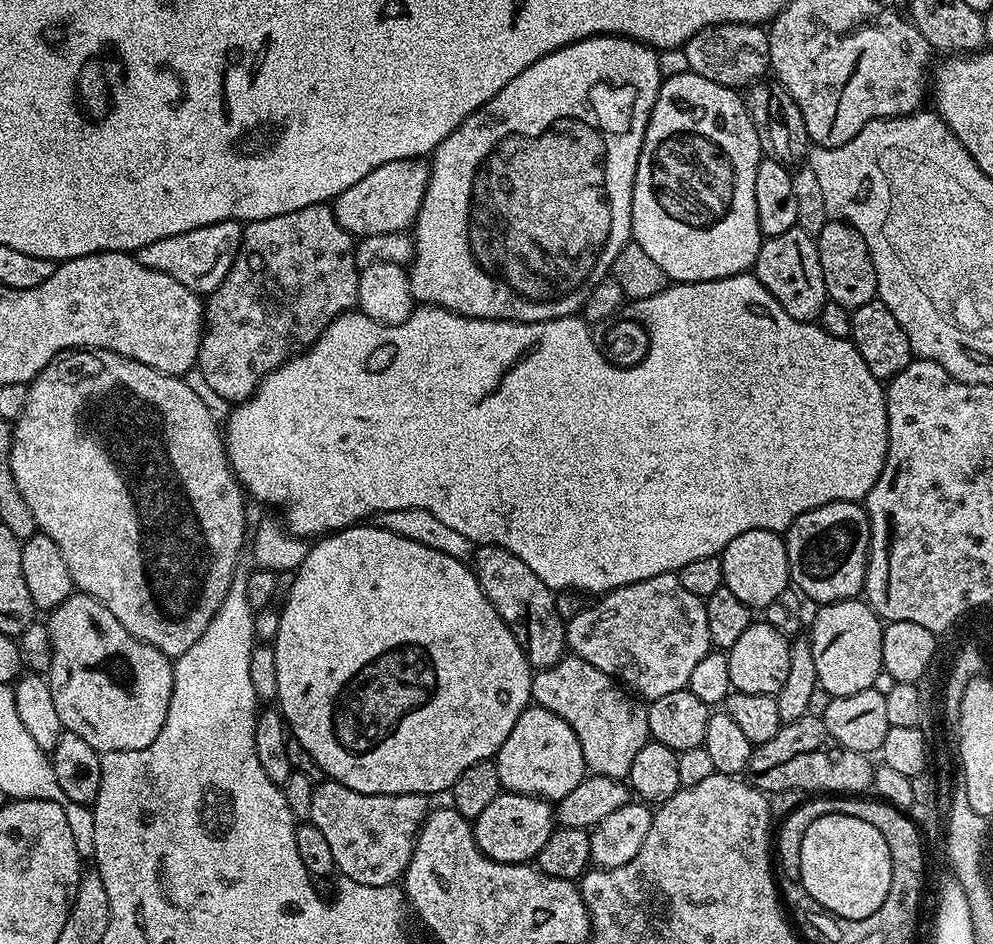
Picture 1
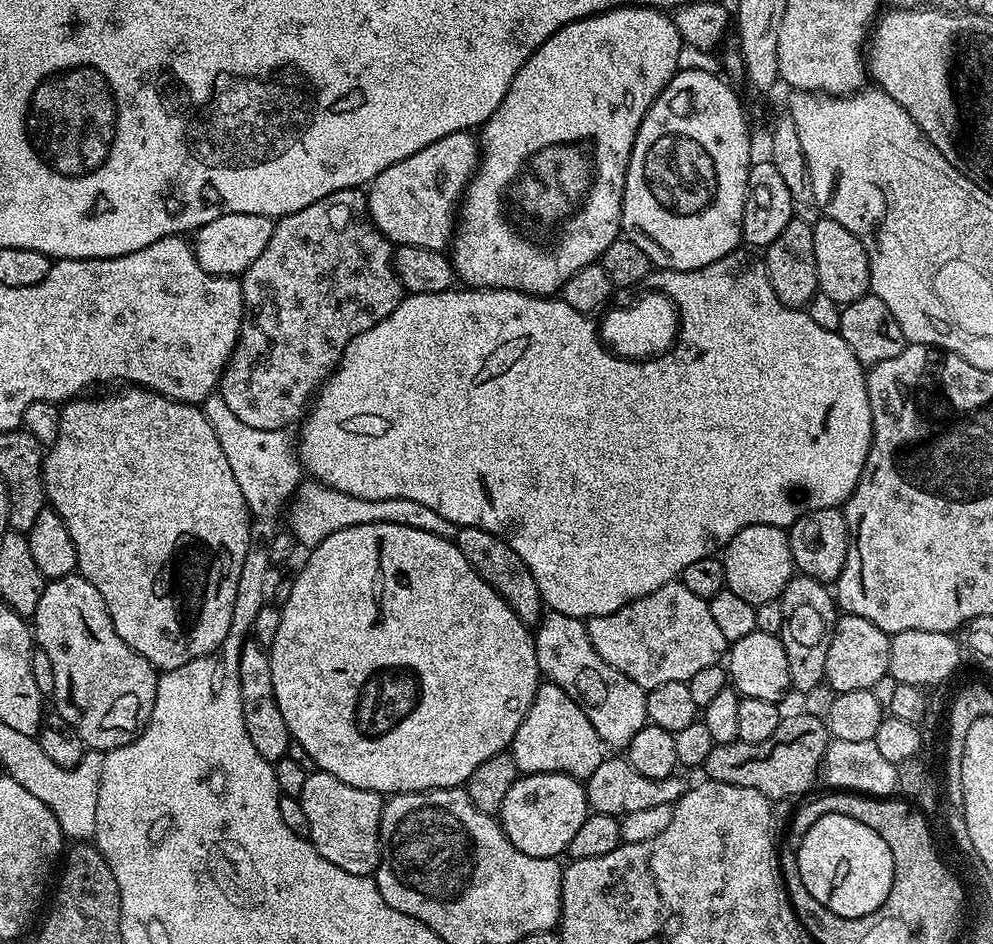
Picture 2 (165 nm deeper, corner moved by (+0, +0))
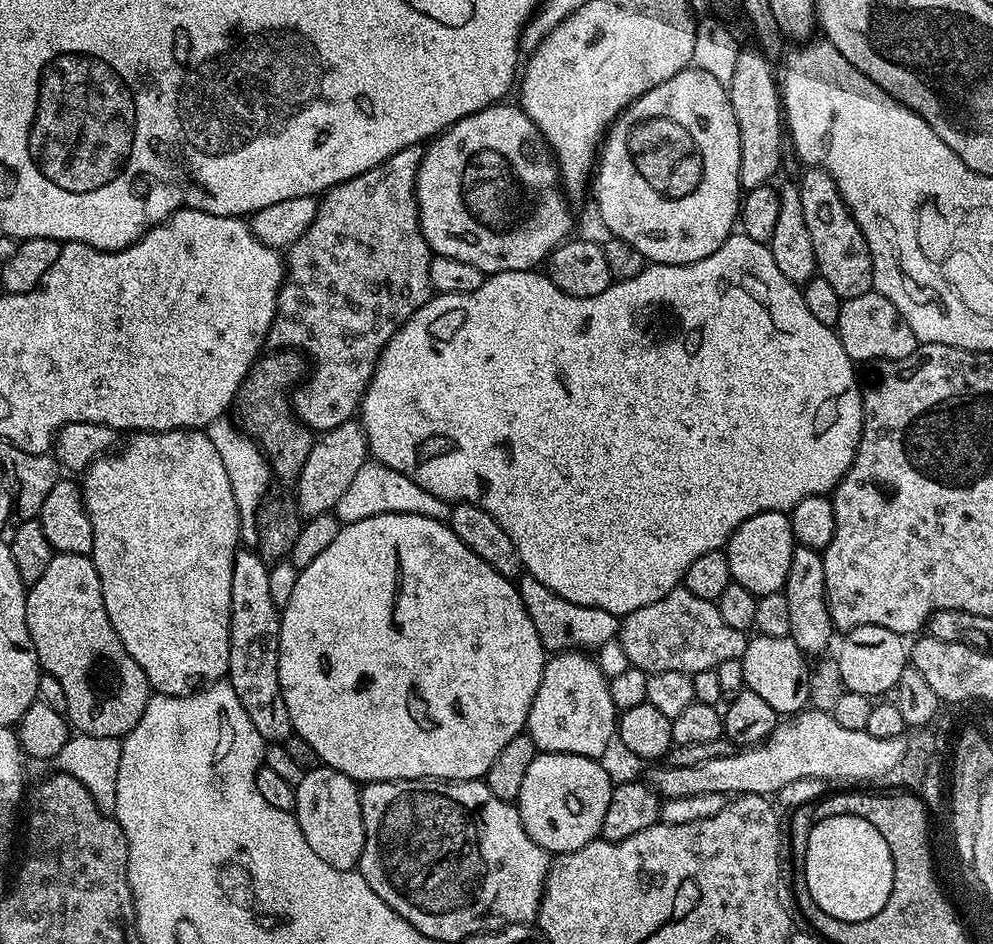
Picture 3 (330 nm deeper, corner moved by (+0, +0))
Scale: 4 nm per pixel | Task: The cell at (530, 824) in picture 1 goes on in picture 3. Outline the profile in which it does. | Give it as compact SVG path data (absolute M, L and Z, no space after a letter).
M540 752L534 762L530 762L522 790L514 803L520 809L526 834L530 834L530 838L534 838L534 842L538 842L538 846L542 846L549 854L573 852L600 836L602 818L606 818L606 806L610 806L610 794L614 787L614 779L602 765L600 760L557 752Z

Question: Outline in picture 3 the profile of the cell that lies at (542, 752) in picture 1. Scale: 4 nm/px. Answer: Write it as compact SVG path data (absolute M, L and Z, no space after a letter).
M580 650L557 652L544 662L542 682L530 706L526 734L540 752L578 754L600 760L618 732L618 709L608 689L610 680L591 660L591 655Z

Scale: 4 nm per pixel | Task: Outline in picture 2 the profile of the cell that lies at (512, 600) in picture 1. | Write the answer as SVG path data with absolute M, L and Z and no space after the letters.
M461 528L457 531L454 542L458 550L462 550L466 562L470 562L474 571L502 597L506 606L510 606L510 610L518 614L522 623L529 626L540 623L540 617L544 615L546 605L538 590L538 582L534 582L534 574L530 574L526 562L522 562L522 558L518 558L518 554L514 554L514 550L510 550L510 546L502 542L502 538L486 530Z

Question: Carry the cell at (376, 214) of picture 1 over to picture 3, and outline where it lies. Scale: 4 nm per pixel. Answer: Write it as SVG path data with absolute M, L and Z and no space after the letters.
M497 102L491 104L489 108L483 108L480 112L470 114L459 120L458 123L451 124L451 126L444 129L439 136L427 145L416 179L416 205L420 210L420 229L426 238L426 242L432 247L433 253L446 258L458 258L458 262L470 262L470 266L478 266L478 270L482 270L485 274L532 270L543 265L547 261L548 255L559 244L563 244L565 240L569 239L571 232L568 231L572 228L572 212L568 209L569 197L562 187L562 177L558 171L553 153L542 147L540 132L523 108L515 103L512 103L513 105L508 103Z

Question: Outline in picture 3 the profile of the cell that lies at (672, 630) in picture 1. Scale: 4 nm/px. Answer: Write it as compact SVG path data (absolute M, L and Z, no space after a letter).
M683 586L676 588L666 598L634 610L620 622L618 645L624 651L627 663L643 672L662 670L679 672L710 672L722 662L740 660L743 657L749 637L733 630L718 614L715 603L706 598L690 594Z

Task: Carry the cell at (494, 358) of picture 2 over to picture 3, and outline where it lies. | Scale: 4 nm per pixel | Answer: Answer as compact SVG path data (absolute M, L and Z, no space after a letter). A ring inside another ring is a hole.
M733 234L726 238L726 242L722 242L718 250L714 250L714 254L698 262L649 263L642 270L642 274L638 274L638 278L617 280L606 290L602 290L602 294L594 294L594 298L574 298L558 290L558 286L554 286L554 282L550 282L547 274L540 270L493 272L484 279L482 286L478 286L478 290L470 290L470 294L433 295L432 299L427 300L392 335L390 342L382 350L380 360L376 364L376 372L364 391L364 402L360 405L358 416L364 425L364 433L368 438L368 450L375 463L390 466L390 470L396 470L398 474L404 474L406 478L418 482L422 490L430 490L430 494L447 500L453 505L473 504L486 510L486 514L490 514L490 518L494 518L494 522L498 522L498 526L502 526L502 530L510 534L510 542L514 542L514 550L518 550L518 558L527 575L538 578L542 586L550 586L550 590L562 594L562 598L578 606L594 606L598 610L610 610L610 614L623 618L634 610L642 610L642 606L650 606L650 602L658 602L658 598L666 598L666 594L681 587L686 570L690 570L691 564L696 559L702 558L702 554L721 551L727 545L729 538L736 533L738 526L742 526L742 522L763 512L791 513L792 508L798 506L798 502L802 502L802 498L823 496L835 489L854 462L860 435L864 429L864 393L861 377L856 377L856 368L857 365L848 357L846 350L842 350L842 342L836 337L835 328L822 326L822 322L818 322L818 318L810 314L803 291L794 282L790 282L790 278L786 278L782 270L778 270L771 247L762 242L754 242L754 238L749 236ZM644 304L668 304L672 312L679 314L680 329L675 331L672 338L660 340L653 336L648 329L648 308L644 308Z

